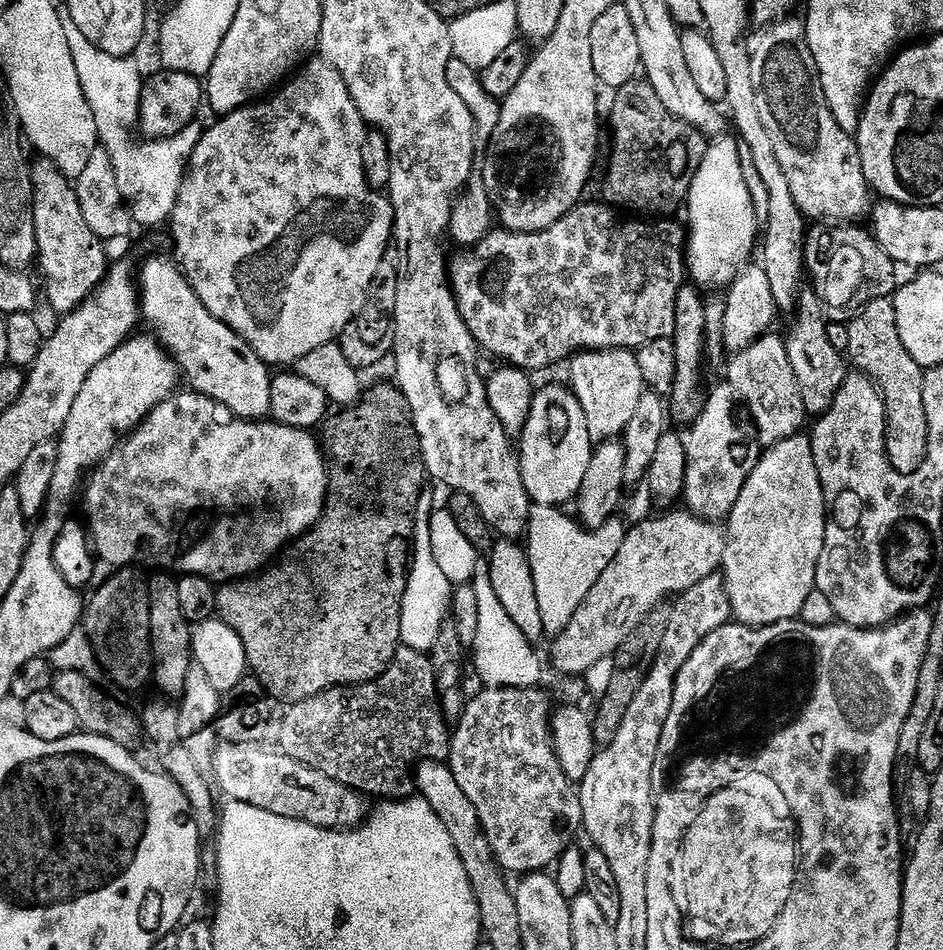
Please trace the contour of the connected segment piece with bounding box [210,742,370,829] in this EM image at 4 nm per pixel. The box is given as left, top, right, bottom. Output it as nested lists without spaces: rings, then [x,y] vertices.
[[[224,742],[217,747],[210,770],[216,774],[228,800],[246,802],[250,806],[270,810],[270,814],[310,822],[319,828],[356,828],[364,823],[370,804],[355,788],[347,788],[342,782],[322,774],[322,770],[314,770],[314,766],[298,762],[287,751],[271,752],[260,746],[256,742]]]

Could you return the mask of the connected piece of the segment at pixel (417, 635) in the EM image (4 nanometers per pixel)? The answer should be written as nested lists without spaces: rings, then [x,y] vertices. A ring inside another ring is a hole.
[[[425,485],[419,494],[418,506],[415,510],[415,534],[413,536],[413,551],[409,565],[407,592],[403,598],[401,643],[410,649],[420,652],[431,651],[437,635],[451,613],[454,585],[446,578],[434,559],[431,545],[430,522],[432,513],[436,510],[436,492],[433,485]]]

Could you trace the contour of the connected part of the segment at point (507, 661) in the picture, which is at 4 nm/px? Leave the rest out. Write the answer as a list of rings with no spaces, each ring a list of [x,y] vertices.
[[[486,558],[476,561],[476,575],[473,585],[478,594],[479,624],[478,634],[473,642],[477,654],[474,658],[483,685],[487,687],[530,688],[537,687],[541,681],[542,664],[536,654],[533,641],[522,634],[522,630],[506,613],[490,581],[489,562]]]

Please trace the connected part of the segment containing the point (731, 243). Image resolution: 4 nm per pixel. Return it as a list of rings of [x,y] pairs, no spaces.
[[[721,134],[708,144],[708,152],[688,191],[686,212],[686,272],[700,290],[727,290],[749,267],[752,251],[757,251],[762,222],[756,217],[754,202],[742,178],[740,144],[735,135]]]

